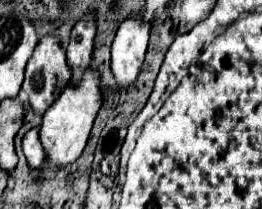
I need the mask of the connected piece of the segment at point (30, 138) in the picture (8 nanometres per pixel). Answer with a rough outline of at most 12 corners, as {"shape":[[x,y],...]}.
{"shape":[[39,128],[23,136],[23,154],[31,168],[43,166],[45,152]]}

